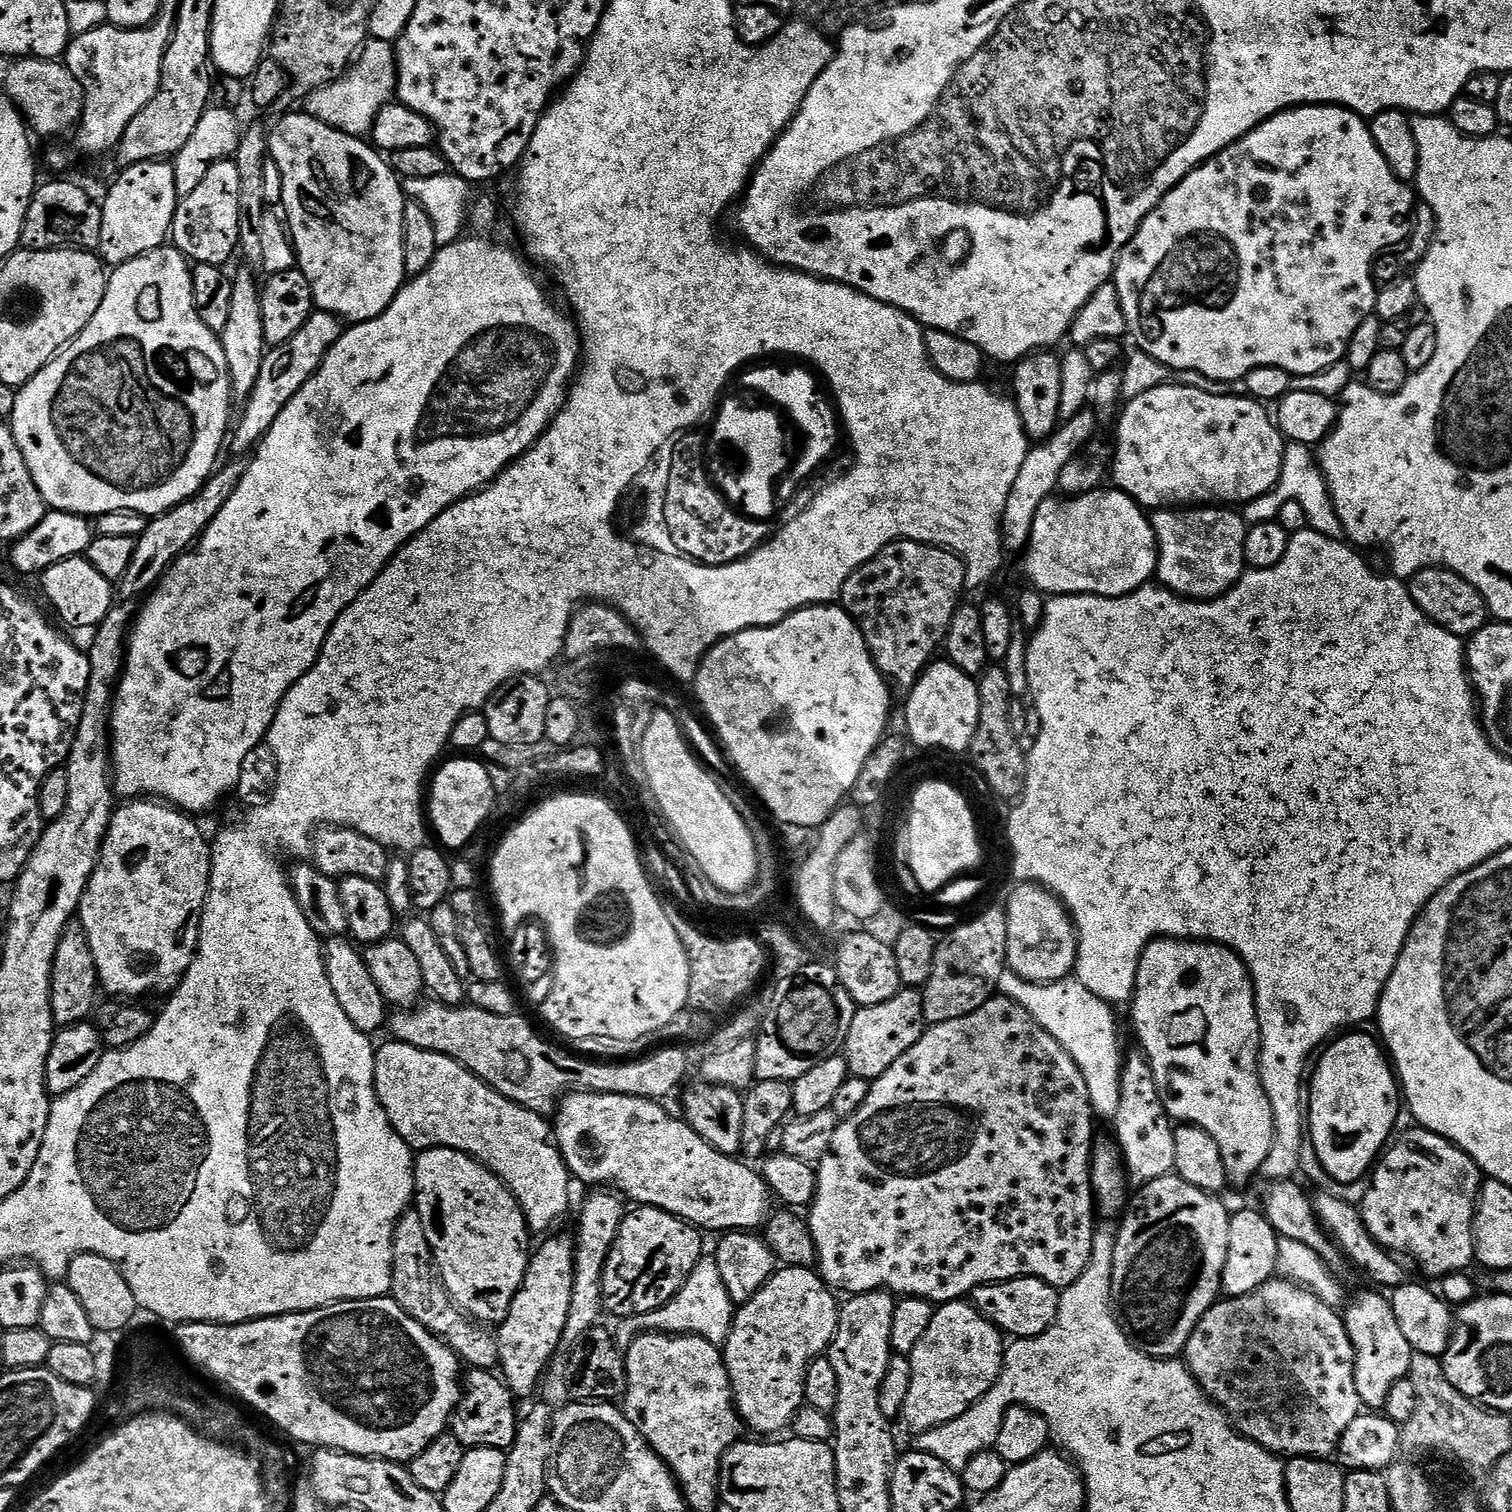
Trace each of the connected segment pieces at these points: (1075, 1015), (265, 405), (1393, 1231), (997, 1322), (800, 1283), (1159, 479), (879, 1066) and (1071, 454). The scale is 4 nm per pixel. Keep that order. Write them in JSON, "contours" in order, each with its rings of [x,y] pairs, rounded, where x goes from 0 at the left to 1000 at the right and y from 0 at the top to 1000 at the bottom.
{"contours":[[[[665,642],[663,647],[660,647],[659,656],[669,661],[676,668],[681,671],[681,673],[713,705],[716,713],[718,716],[720,726],[722,729],[722,735],[733,742],[737,741],[739,737],[739,724],[741,723],[741,704],[742,703],[742,695],[741,696],[741,683],[738,681],[738,672],[736,665],[732,664],[725,657],[721,657],[716,649],[710,647],[694,649],[694,651],[682,651],[673,645],[673,644]]],[[[208,205],[205,210],[202,210],[200,218],[194,221],[194,224],[187,226],[187,229],[181,229],[175,232],[173,243],[171,245],[171,251],[168,253],[168,258],[161,267],[161,273],[159,274],[159,279],[157,282],[155,280],[152,287],[154,302],[159,303],[166,300],[175,290],[179,282],[181,282],[184,274],[187,274],[192,263],[194,263],[194,261],[197,261],[197,258],[200,258],[200,255],[202,255],[204,251],[211,245],[212,240],[214,239],[217,232],[222,228],[224,224],[228,218],[228,215],[224,209],[222,209],[220,206]]],[[[935,745],[912,765],[907,780],[901,796],[902,810],[917,828],[932,831],[949,845],[974,838],[976,822],[974,812],[980,776],[966,759],[943,746]]],[[[674,844],[673,847],[647,851],[642,855],[642,862],[662,882],[680,886],[682,884],[688,884],[698,874],[701,854],[683,844]]],[[[523,837],[517,838],[509,846],[504,851],[504,853],[501,853],[501,856],[499,856],[499,858],[496,858],[493,862],[489,863],[486,866],[484,872],[484,879],[481,881],[481,886],[478,890],[479,896],[479,903],[481,907],[481,911],[484,915],[484,925],[487,927],[487,933],[489,935],[489,938],[493,942],[495,942],[500,947],[513,947],[511,948],[516,948],[519,944],[523,942],[526,938],[526,934],[528,931],[532,931],[532,925],[532,912],[533,911],[533,906],[536,903],[536,901],[541,897],[546,896],[548,891],[550,889],[550,886],[553,882],[553,878],[556,874],[556,866],[554,860],[552,856],[551,853],[548,852],[542,843],[537,839],[525,839]]],[[[778,253],[758,258],[740,271],[734,317],[757,337],[825,333],[847,318],[849,308],[850,290],[836,270],[825,261],[806,263]]],[[[596,653],[589,663],[581,665],[567,666],[557,694],[562,710],[575,716],[579,714],[586,710],[586,708],[589,708],[589,705],[591,705],[591,702],[594,702],[594,700],[607,689],[607,687],[610,687],[611,682],[611,657],[605,653]]],[[[716,271],[712,276],[703,278],[693,290],[681,296],[679,306],[676,306],[676,311],[673,311],[673,317],[668,324],[668,329],[665,329],[665,337],[661,343],[661,354],[665,358],[673,356],[675,352],[675,354],[682,352],[687,335],[689,335],[689,332],[692,332],[699,325],[702,311],[705,311],[707,306],[715,301],[716,296],[714,296],[726,282],[725,274],[722,271]]]]}

